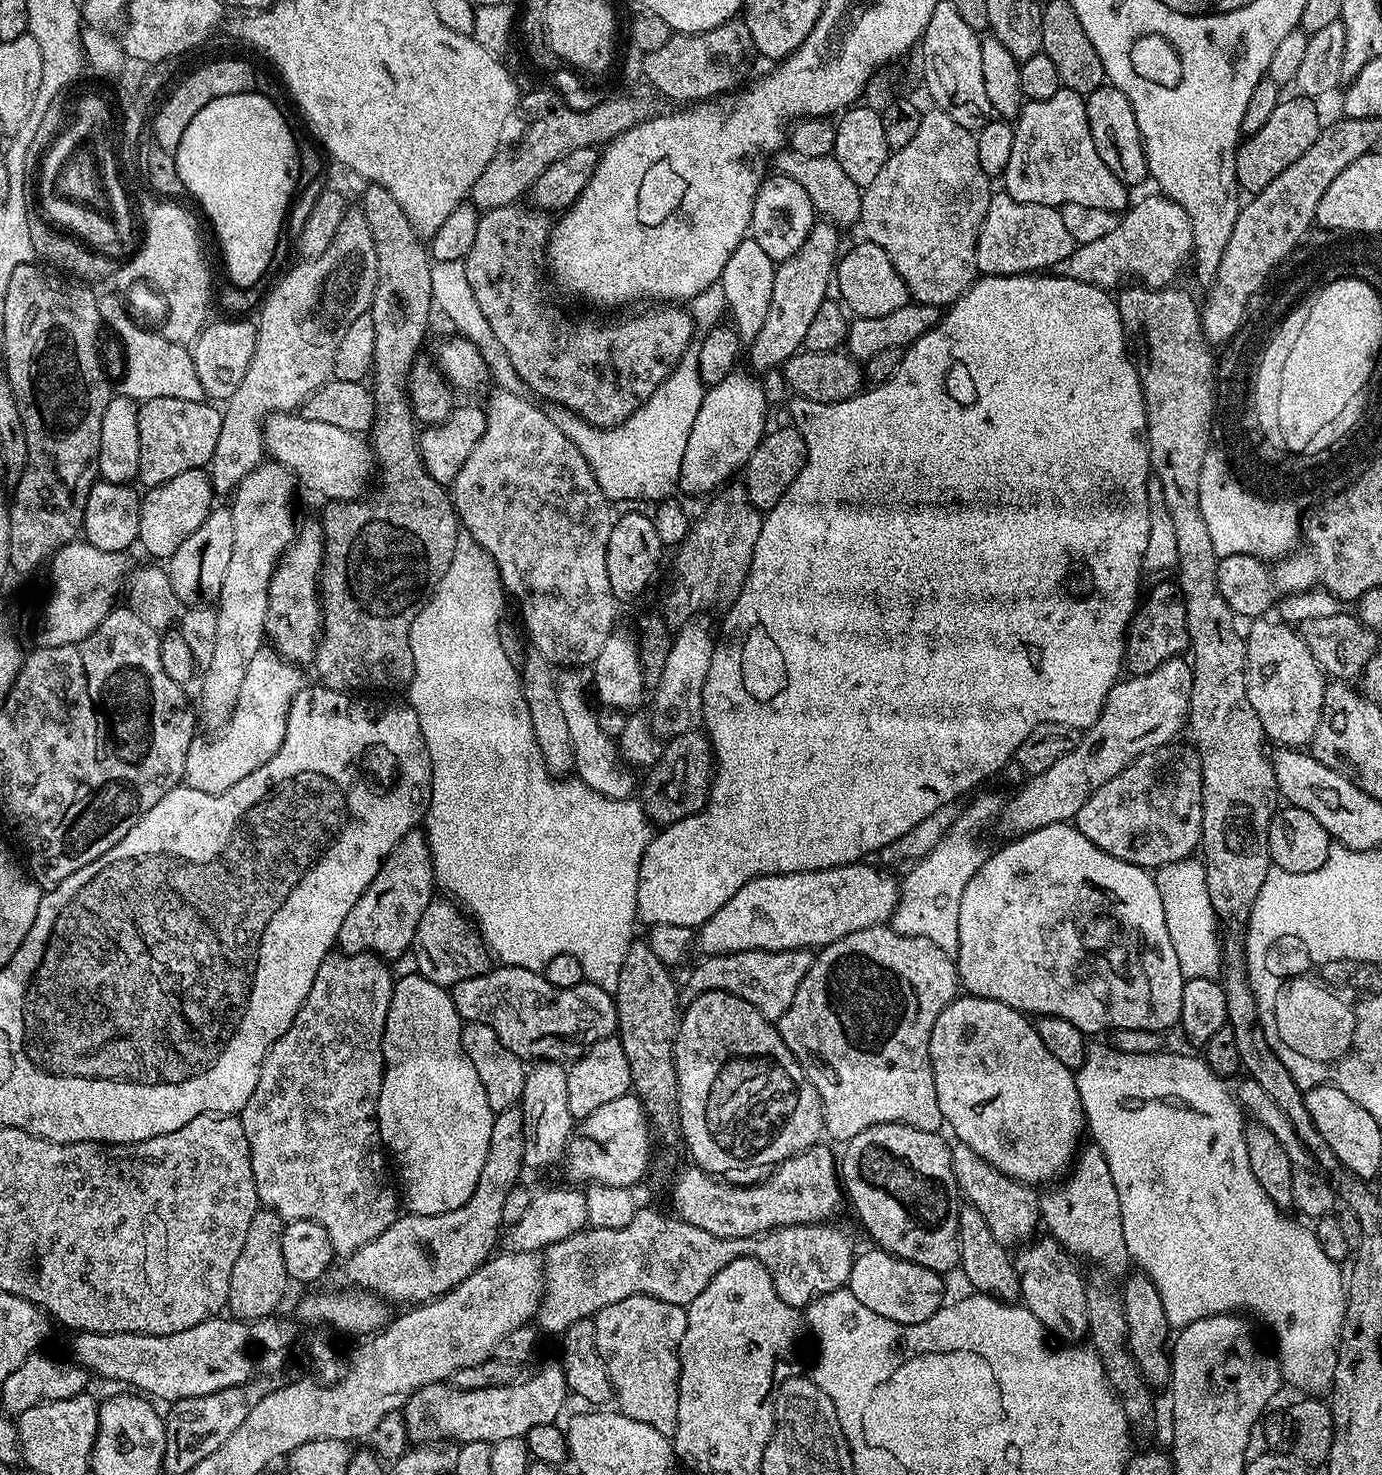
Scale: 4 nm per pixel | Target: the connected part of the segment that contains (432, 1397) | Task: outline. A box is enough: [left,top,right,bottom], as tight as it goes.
[402,1362,569,1446]

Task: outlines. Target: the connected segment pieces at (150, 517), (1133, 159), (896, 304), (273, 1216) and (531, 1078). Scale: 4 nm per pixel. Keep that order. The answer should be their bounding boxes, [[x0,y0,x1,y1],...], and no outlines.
[[139,468,214,558],[1084,82,1149,186],[834,239,910,318],[226,1207,290,1322],[519,1060,574,1168]]

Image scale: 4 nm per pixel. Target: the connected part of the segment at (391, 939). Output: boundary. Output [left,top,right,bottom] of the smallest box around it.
[336,831,434,962]

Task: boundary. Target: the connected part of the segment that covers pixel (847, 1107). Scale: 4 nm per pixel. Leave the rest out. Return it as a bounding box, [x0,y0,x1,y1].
[778,926,958,1142]

